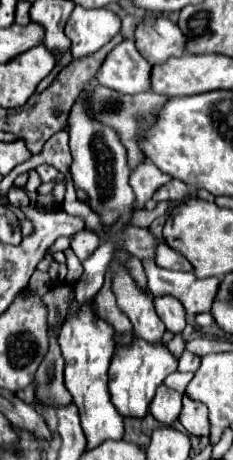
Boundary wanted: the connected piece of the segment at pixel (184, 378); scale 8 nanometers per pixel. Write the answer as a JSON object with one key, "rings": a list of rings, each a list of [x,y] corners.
{"rings":[[[172,372],[166,380],[164,380],[164,384],[168,386],[168,388],[172,388],[172,390],[176,390],[176,392],[180,392],[180,394],[184,394],[186,392],[186,386],[188,386],[188,382],[192,380],[192,376],[194,374],[182,374],[182,372]]]}

